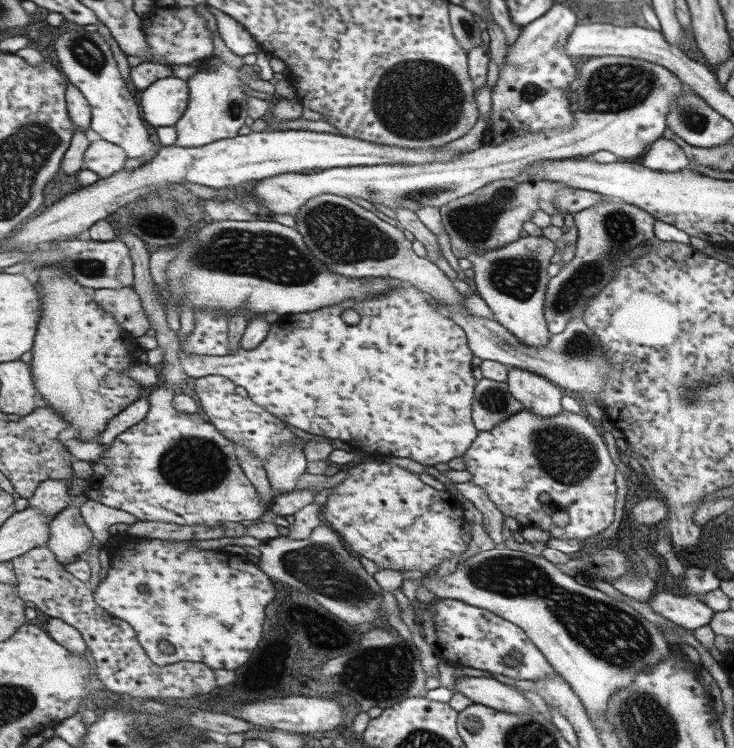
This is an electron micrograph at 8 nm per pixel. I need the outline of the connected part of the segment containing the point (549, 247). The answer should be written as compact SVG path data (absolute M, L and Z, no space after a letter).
M528 235L494 250L483 250L479 253L474 251L461 256L472 262L476 293L494 311L495 321L503 324L520 341L531 347L547 345L552 336L544 320L544 294L546 284L550 281L546 268L552 264L554 254L554 241L543 236Z

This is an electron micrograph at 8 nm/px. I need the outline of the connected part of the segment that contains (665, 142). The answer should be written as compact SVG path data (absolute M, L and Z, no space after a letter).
M663 136L647 148L639 161L642 165L660 172L678 172L689 168L689 159L683 149L674 140Z

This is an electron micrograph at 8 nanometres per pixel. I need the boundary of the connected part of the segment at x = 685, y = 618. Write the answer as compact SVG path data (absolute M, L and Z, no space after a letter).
M668 590L652 595L645 602L666 620L691 632L704 625L709 625L715 613L696 597L678 596Z

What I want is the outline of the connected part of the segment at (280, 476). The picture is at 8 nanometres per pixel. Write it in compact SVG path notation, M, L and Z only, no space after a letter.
M285 444L269 460L265 468L276 491L286 495L296 491L302 477L308 472L308 460L304 446Z

